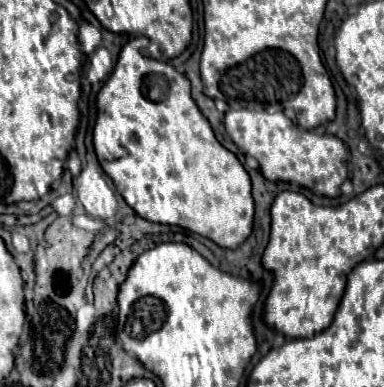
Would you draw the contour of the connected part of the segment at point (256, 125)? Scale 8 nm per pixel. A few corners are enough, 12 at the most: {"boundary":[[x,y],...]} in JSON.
{"boundary":[[230,109],[224,127],[268,181],[336,197],[348,175],[338,137],[282,111]]}

